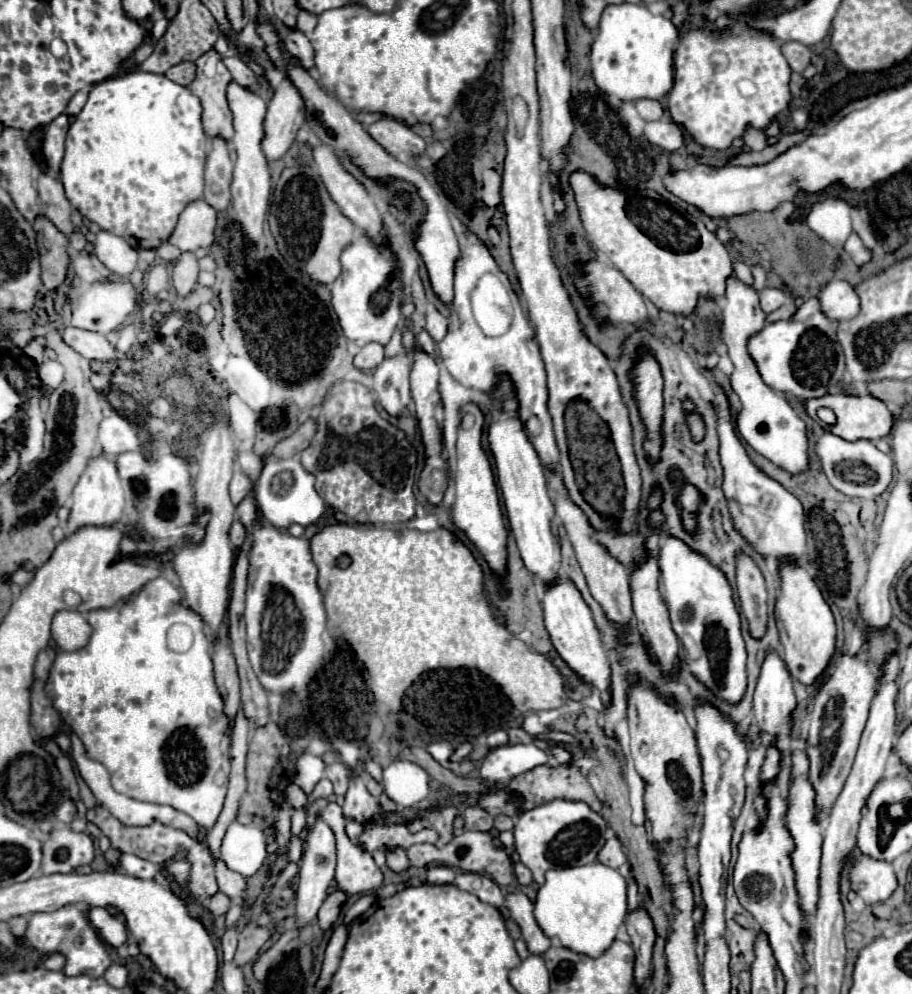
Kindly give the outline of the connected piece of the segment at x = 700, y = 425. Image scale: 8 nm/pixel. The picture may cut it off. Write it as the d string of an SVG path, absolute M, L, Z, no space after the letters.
M688 414L688 426L690 426L690 430L692 430L694 440L700 440L700 438L704 436L704 422L702 422L700 416Z

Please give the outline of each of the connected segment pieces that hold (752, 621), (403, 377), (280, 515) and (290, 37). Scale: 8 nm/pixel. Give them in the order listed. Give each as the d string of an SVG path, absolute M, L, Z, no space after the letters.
M740 554L736 564L736 590L740 598L740 608L748 620L748 632L752 638L760 640L766 634L768 614L766 614L766 586L758 566L752 558Z
M406 354L384 360L372 374L376 400L390 416L402 416L410 408L410 358Z
M266 458L264 470L254 486L254 496L258 502L260 516L276 528L288 528L294 522L308 526L318 522L320 516L326 512L324 500L314 490L314 476L300 466L298 458L288 458L288 460Z
M278 26L278 30L280 30L280 32L288 32L288 34L282 38L284 50L286 50L290 56L296 56L296 58L302 62L302 66L310 70L310 68L314 66L314 62L312 62L312 46L310 46L308 38L306 38L302 32L298 32L298 30L288 30L288 28L284 28L284 26Z

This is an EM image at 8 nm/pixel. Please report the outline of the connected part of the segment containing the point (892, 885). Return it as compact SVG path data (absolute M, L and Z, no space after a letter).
M858 854L856 864L850 870L852 890L864 898L866 904L884 902L896 890L896 874L890 862L874 860Z

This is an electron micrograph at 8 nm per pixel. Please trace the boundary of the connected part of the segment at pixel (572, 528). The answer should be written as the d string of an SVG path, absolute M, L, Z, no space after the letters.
M554 470L554 472L548 474L548 484L558 494L558 498L556 498L556 516L558 516L558 520L568 530L568 538L570 538L574 550L576 550L576 558L578 558L578 562L582 566L582 572L586 576L588 588L592 592L592 598L602 606L604 616L610 622L614 622L618 628L626 628L634 620L632 594L630 594L630 584L628 584L628 572L598 542L594 542L590 538L588 518L584 518L584 514L580 514L580 510L576 510L576 506L572 506L572 500L568 498L568 492L564 490L564 484L562 484L562 478L560 478L558 470Z

